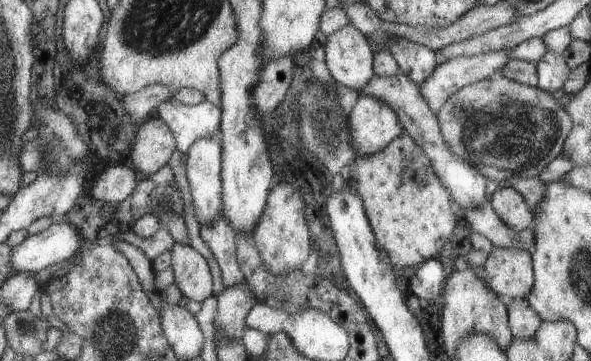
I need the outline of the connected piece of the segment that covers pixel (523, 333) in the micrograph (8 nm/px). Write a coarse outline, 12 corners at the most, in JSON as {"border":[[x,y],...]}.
{"border":[[525,297],[509,301],[513,337],[534,337],[543,319]]}

